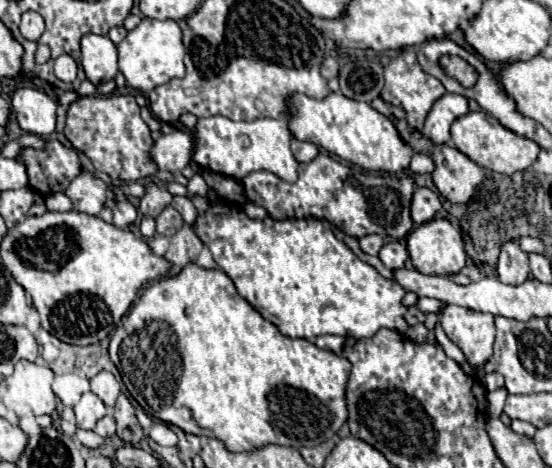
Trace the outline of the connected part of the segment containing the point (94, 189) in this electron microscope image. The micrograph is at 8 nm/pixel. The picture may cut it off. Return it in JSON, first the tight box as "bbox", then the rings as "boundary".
{"bbox":[64,170,108,216],"boundary":[[[84,170],[72,180],[72,184],[64,194],[72,200],[76,212],[98,216],[100,210],[104,208],[106,192],[108,192],[108,184],[102,178],[98,178],[94,172]]]}

